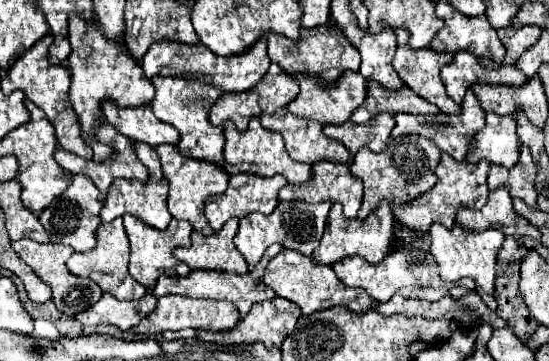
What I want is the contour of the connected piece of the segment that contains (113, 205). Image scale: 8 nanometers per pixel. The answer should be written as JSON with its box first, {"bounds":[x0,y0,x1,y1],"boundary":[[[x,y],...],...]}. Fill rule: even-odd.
{"bounds":[101,142,171,230],"boundary":[[[135,142],[135,154],[137,158],[145,164],[145,168],[149,170],[149,180],[147,182],[139,182],[139,180],[125,180],[125,178],[117,178],[105,198],[105,206],[101,208],[101,220],[103,222],[111,222],[117,216],[123,214],[133,214],[137,218],[141,218],[145,224],[157,228],[157,230],[165,230],[169,226],[171,214],[167,210],[167,182],[163,182],[163,174],[161,174],[161,166],[159,166],[159,156],[155,154],[155,150],[151,146],[145,146],[143,142]]]}

